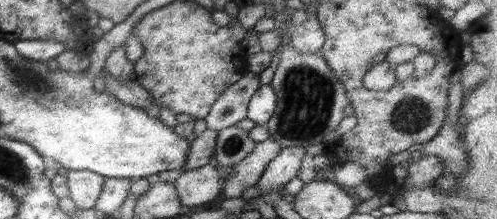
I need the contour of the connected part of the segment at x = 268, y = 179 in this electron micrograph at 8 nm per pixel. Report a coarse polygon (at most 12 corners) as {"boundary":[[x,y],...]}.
{"boundary":[[282,148],[256,183],[260,193],[283,187],[301,167],[305,151]]}

